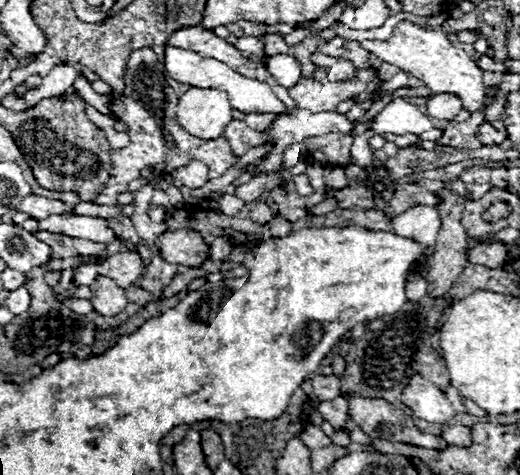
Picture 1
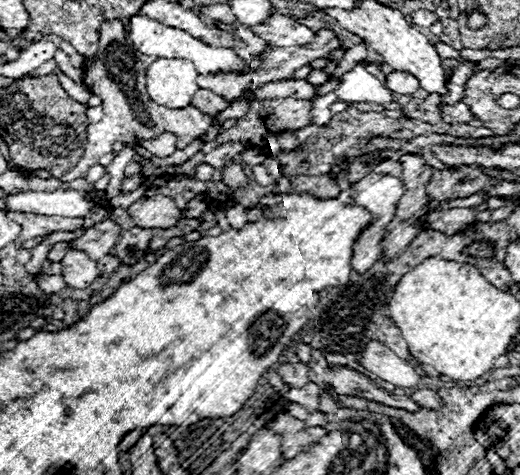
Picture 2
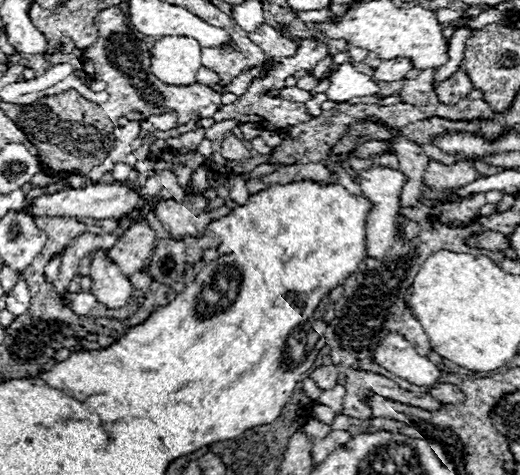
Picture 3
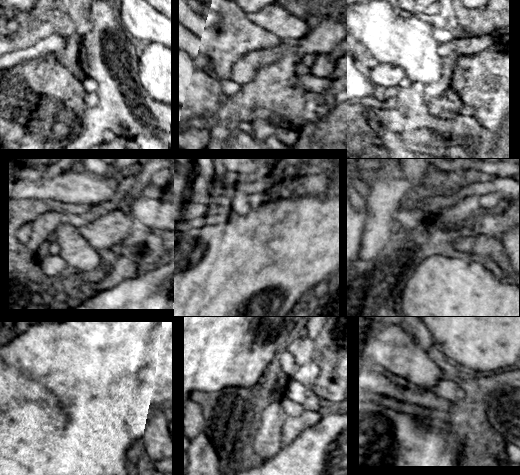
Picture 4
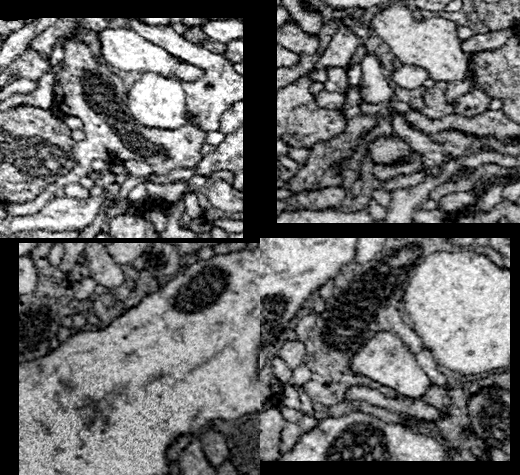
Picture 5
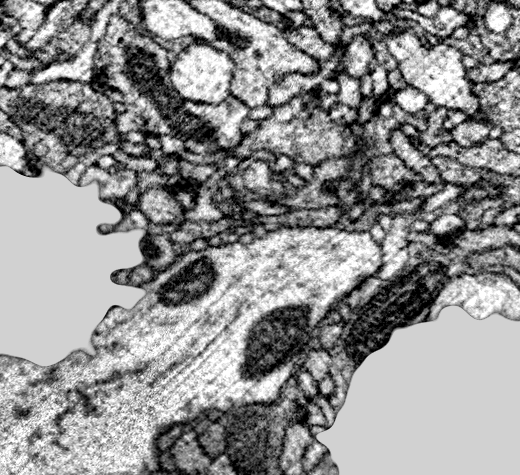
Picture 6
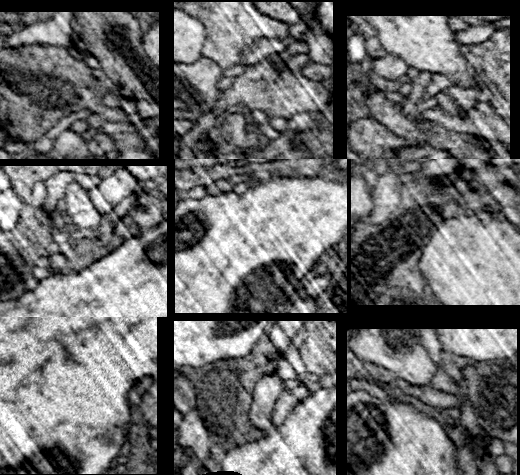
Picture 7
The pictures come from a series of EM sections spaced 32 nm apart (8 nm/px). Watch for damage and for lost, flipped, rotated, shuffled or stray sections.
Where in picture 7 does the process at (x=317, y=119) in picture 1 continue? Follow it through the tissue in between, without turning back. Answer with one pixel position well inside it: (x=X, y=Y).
(x=315, y=72)

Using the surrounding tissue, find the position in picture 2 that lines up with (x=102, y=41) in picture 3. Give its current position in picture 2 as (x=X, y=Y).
(x=101, y=52)

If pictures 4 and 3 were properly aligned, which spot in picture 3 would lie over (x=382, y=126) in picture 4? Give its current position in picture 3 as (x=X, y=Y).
(x=387, y=122)

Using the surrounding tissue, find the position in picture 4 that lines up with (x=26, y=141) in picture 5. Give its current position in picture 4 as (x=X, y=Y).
(x=45, y=101)

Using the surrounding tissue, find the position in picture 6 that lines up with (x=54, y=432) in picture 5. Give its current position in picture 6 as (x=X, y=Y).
(x=32, y=416)

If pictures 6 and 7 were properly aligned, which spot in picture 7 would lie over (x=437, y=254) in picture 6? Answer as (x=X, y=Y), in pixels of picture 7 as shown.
(x=432, y=195)

